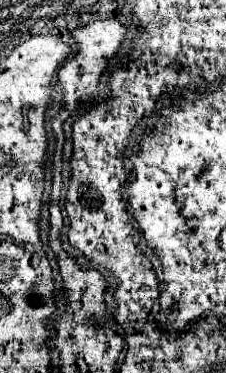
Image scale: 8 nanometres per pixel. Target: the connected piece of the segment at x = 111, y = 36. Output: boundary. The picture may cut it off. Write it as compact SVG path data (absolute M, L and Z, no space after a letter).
M117 19L91 21L85 27L79 27L71 33L71 37L75 39L75 53L65 61L65 65L57 73L57 85L63 93L63 105L65 101L91 101L91 95L99 93L97 85L101 81L101 75L111 57L121 47L125 33L125 27Z

